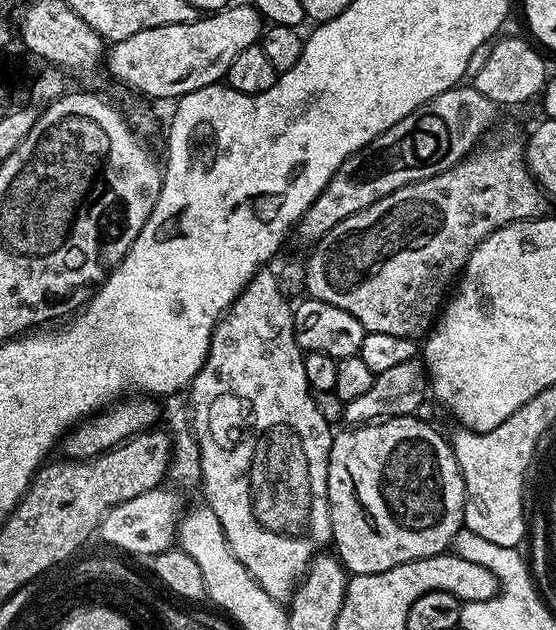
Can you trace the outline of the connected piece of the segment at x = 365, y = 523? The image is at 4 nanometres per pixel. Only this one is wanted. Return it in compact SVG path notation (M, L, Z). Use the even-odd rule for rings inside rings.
M418 415L398 416L388 420L376 420L373 424L344 427L344 432L334 433L329 458L327 459L327 501L331 511L331 539L333 552L344 569L351 574L381 574L381 570L393 570L393 566L401 566L405 562L413 562L417 558L429 558L439 552L448 551L460 528L464 527L463 507L467 501L467 491L459 463L452 450L448 437L443 437L435 428L430 428Z

